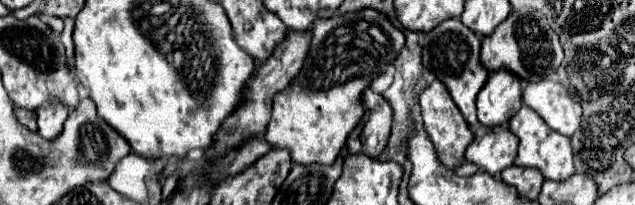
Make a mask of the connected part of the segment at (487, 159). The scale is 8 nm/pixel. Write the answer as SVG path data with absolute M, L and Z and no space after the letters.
M482 125L476 131L476 139L466 149L466 161L476 163L490 175L496 175L514 163L516 149L518 137L508 129L508 125Z

